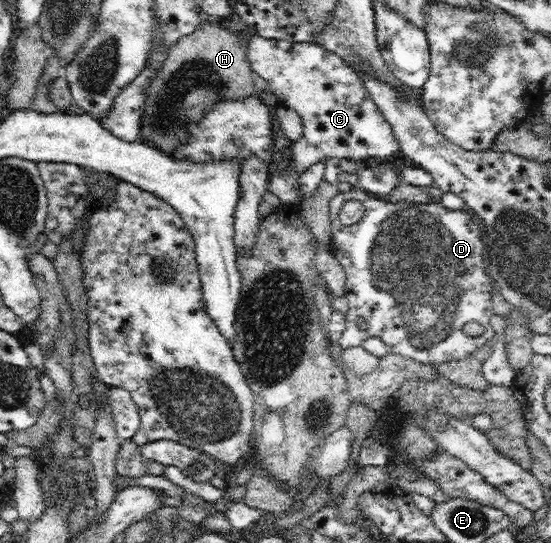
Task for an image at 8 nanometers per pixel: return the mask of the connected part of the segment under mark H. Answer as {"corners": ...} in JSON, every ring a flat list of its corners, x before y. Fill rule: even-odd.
{"corners":[[205,18,192,34,183,36,170,47,156,78,149,84,145,98,145,110,141,118,141,134,145,141,153,143,157,149,165,153,173,154,177,146,187,144,188,122,200,121,212,104,218,100,237,100,256,94,253,70,247,59,248,50,241,44,234,29,226,26,221,19]]}

